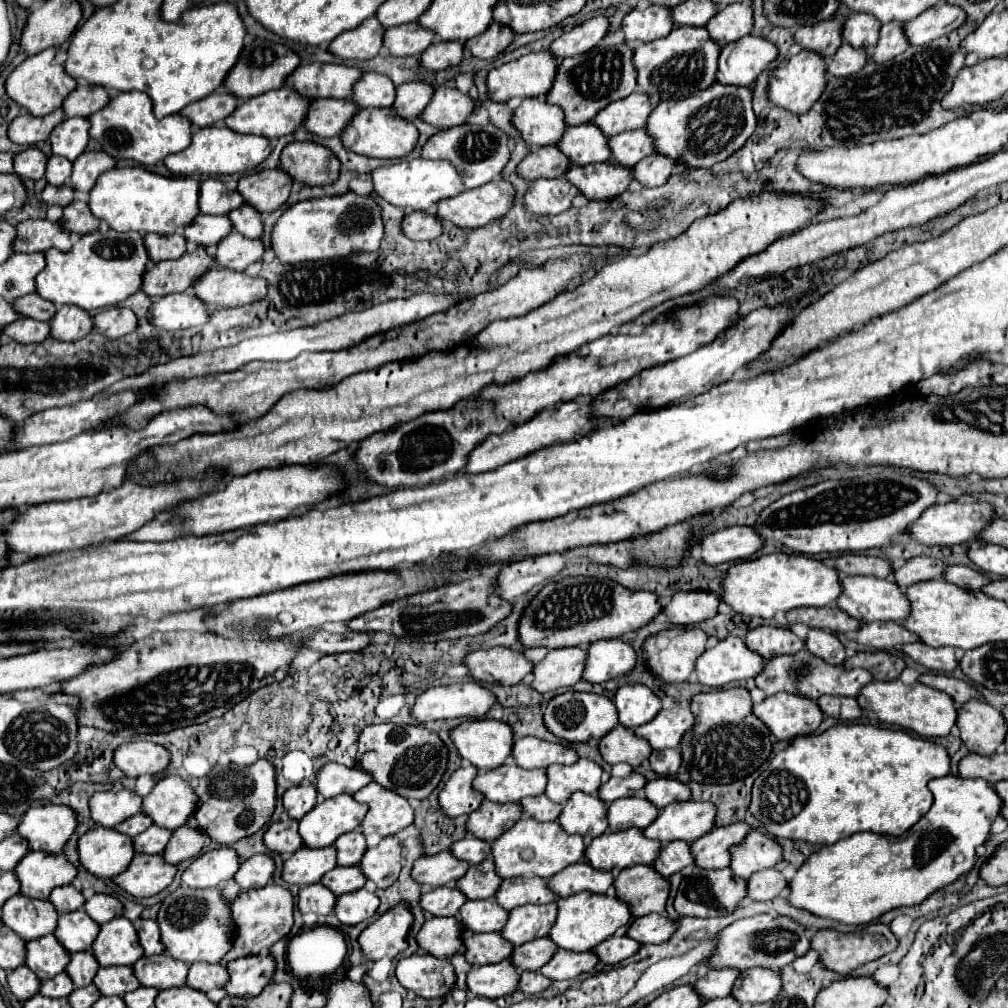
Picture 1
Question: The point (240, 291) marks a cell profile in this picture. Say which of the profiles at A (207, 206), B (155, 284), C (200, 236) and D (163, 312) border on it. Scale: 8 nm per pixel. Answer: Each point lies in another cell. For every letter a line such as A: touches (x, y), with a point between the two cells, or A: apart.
A: apart
B: touches (200, 277)
C: apart
D: touches (199, 297)

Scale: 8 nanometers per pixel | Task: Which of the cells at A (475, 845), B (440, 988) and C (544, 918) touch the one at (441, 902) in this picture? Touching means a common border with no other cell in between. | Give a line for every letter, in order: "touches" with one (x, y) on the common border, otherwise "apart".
A: apart
B: apart
C: apart

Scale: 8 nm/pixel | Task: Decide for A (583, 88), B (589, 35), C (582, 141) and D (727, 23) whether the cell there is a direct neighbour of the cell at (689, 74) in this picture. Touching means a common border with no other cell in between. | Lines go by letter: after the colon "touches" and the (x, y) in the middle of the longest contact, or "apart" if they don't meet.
A: touches (635, 68)
B: apart
C: apart
D: touches (712, 37)

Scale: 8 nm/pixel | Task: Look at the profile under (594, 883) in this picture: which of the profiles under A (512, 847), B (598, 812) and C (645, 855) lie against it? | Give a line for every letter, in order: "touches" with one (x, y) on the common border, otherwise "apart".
A: touches (564, 867)
B: apart
C: touches (598, 869)

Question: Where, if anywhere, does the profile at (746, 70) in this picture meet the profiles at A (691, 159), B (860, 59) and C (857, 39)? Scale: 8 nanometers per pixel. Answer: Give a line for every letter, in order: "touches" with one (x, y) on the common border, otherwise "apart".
A: touches (733, 84)
B: apart
C: apart

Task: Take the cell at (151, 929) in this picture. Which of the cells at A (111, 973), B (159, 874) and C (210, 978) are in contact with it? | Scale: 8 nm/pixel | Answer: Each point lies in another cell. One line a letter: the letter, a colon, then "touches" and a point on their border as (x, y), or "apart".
A: apart
B: apart
C: apart

